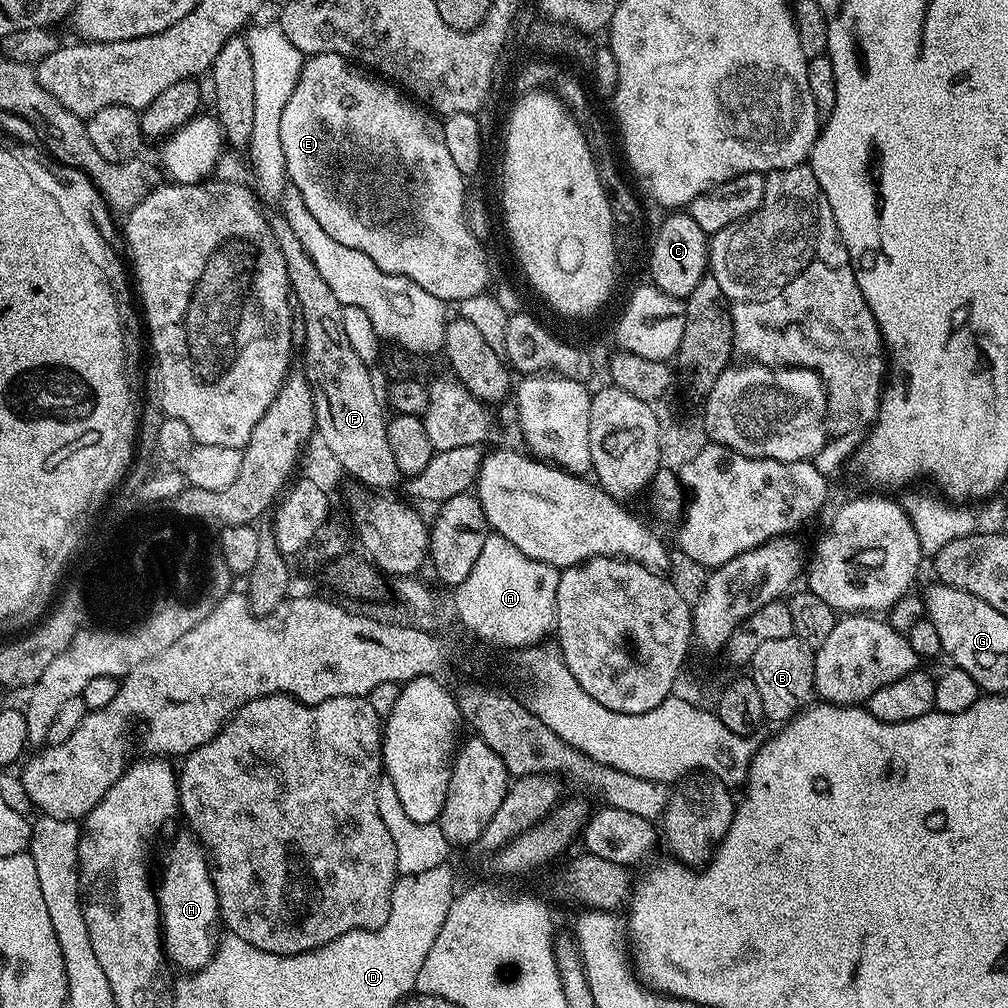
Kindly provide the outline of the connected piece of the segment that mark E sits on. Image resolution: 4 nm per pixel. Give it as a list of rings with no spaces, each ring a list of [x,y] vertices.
[[[323,52],[317,56],[307,57],[300,71],[298,82],[294,86],[294,94],[290,94],[290,102],[286,102],[286,110],[282,110],[280,137],[282,138],[282,154],[288,167],[287,179],[291,187],[298,189],[302,194],[302,202],[306,202],[306,210],[314,214],[318,226],[322,226],[322,230],[326,230],[326,234],[330,234],[334,242],[342,242],[342,246],[350,246],[350,250],[362,250],[362,254],[366,254],[366,258],[370,258],[382,271],[410,278],[418,282],[418,286],[422,286],[426,294],[434,294],[434,298],[445,302],[451,302],[451,300],[459,302],[466,298],[485,295],[489,291],[489,253],[481,237],[473,229],[468,228],[464,221],[466,178],[458,170],[458,166],[454,166],[450,153],[444,149],[443,131],[438,130],[437,125],[435,128],[434,125],[429,124],[434,119],[433,113],[428,110],[422,110],[420,113],[414,106],[416,106],[415,101],[405,95],[397,85],[369,74],[363,67],[357,66],[353,61],[342,58],[338,54]]]

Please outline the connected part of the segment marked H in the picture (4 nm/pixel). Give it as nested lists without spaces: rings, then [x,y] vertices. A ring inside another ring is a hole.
[[[187,835],[178,837],[168,852],[164,873],[158,876],[156,900],[160,903],[160,922],[167,959],[191,974],[205,968],[216,953],[216,924],[218,928],[222,919],[210,861],[195,835]]]

